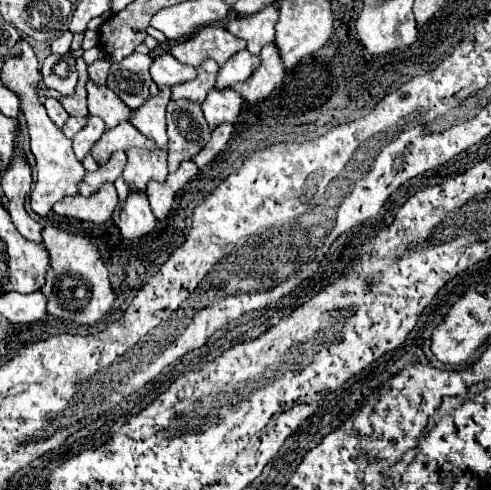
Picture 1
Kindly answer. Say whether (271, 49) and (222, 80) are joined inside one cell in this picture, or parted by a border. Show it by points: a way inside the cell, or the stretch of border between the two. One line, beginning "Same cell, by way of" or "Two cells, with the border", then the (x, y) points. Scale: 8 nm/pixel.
Two cells, with the border (232, 87), (234, 83), (245, 81), (249, 76), (251, 76), (251, 74), (258, 68), (258, 65), (261, 63), (260, 55)

